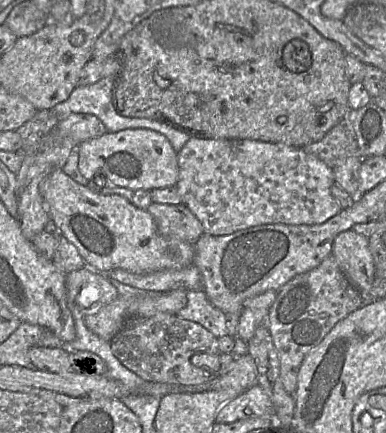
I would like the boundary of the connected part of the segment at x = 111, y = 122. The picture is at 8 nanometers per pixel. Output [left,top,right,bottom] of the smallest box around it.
[50,77,191,152]

